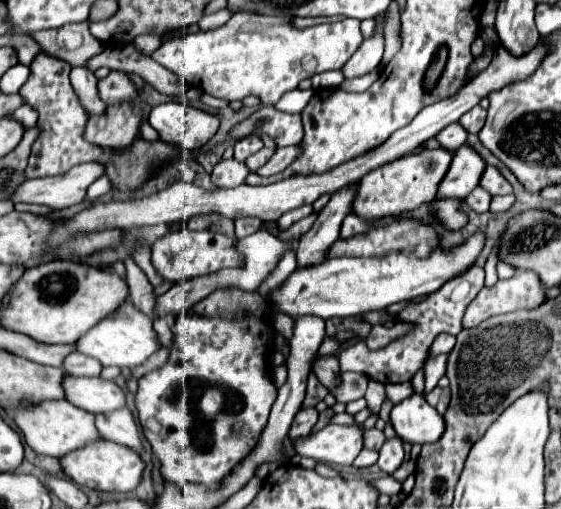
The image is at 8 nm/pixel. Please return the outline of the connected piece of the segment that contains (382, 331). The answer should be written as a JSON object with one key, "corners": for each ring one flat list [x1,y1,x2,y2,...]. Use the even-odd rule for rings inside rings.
{"corners":[[395,323,393,327,387,328,383,324,374,325,366,337,368,349,375,351,387,346,394,339,406,334,413,325,409,323]]}

